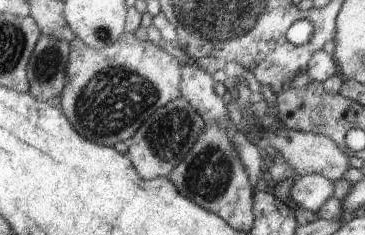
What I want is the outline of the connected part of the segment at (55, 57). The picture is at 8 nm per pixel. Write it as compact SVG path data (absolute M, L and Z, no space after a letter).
M42 35L29 63L31 92L42 101L61 97L67 84L67 67L72 52L70 41Z

